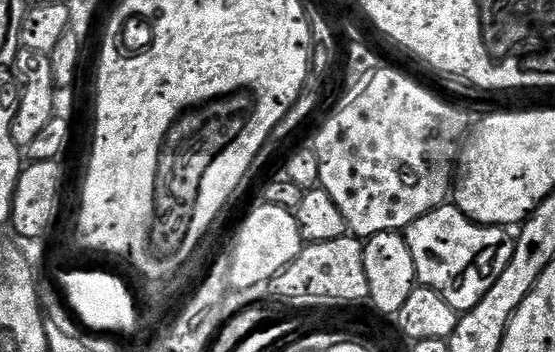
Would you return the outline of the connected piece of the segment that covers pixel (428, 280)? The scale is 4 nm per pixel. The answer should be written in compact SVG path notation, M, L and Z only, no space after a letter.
M454 205L436 207L418 217L402 234L406 245L410 245L410 257L414 257L417 284L442 293L458 313L474 309L474 305L486 297L486 289L490 289L490 285L502 277L502 269L510 265L516 244L509 228L476 223Z

